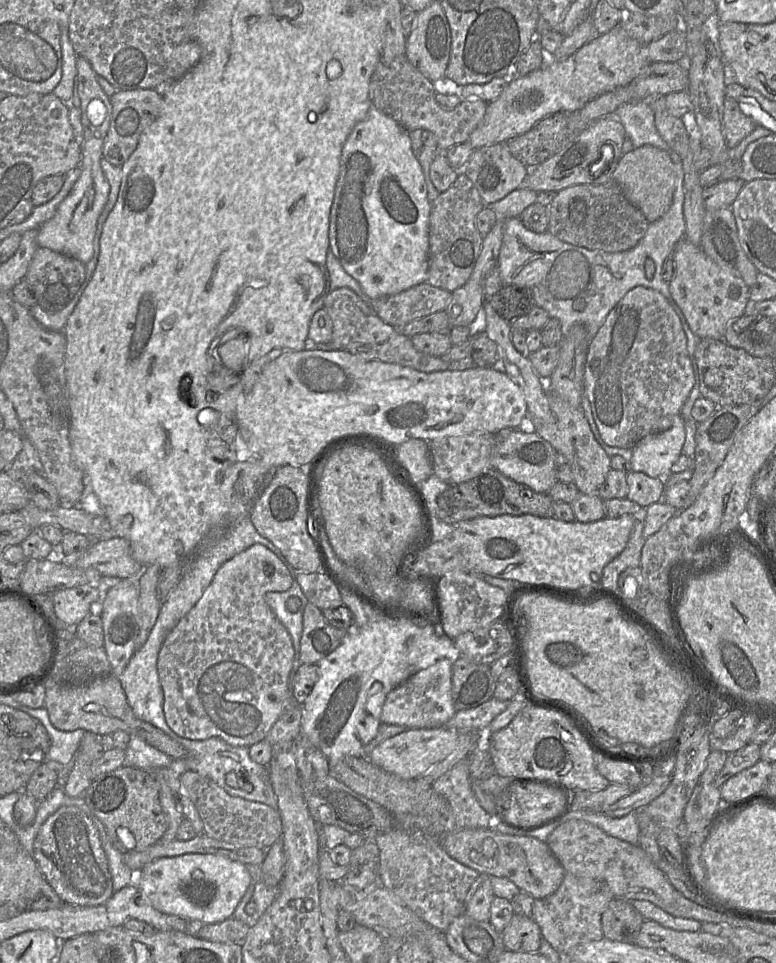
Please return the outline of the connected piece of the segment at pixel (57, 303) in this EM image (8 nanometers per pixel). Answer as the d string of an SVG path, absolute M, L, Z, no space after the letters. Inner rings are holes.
M38 247L24 277L37 304L48 313L61 311L74 297L85 280L84 264L79 260L48 248Z

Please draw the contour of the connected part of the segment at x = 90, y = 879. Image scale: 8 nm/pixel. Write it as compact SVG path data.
M62 806L45 820L35 837L32 857L64 905L99 906L113 894L108 859L98 829L77 806Z

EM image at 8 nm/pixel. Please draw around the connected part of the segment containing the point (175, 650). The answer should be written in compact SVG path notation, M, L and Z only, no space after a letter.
M255 544L235 555L219 568L211 584L196 605L168 633L158 655L157 669L164 694L163 709L165 720L176 734L191 740L206 740L211 737L218 737L232 746L250 747L265 739L276 720L285 710L296 704L293 695L290 696L288 686L288 677L294 658L291 636L265 601L267 592L284 592L291 586L292 577L286 566L268 548L260 544Z

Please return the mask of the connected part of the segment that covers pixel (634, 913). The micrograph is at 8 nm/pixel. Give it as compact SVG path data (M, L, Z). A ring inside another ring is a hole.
M612 899L601 916L605 938L627 944L635 944L644 917L630 901Z

